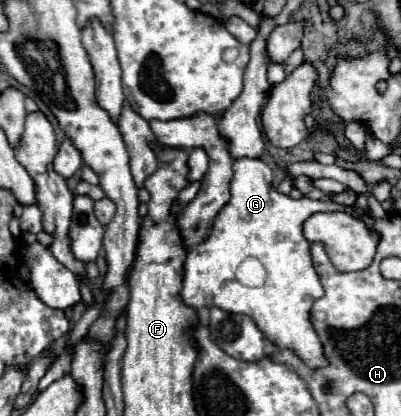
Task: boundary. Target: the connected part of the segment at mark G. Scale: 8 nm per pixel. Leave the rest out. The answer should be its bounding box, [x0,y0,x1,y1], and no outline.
[181,158,351,368]

